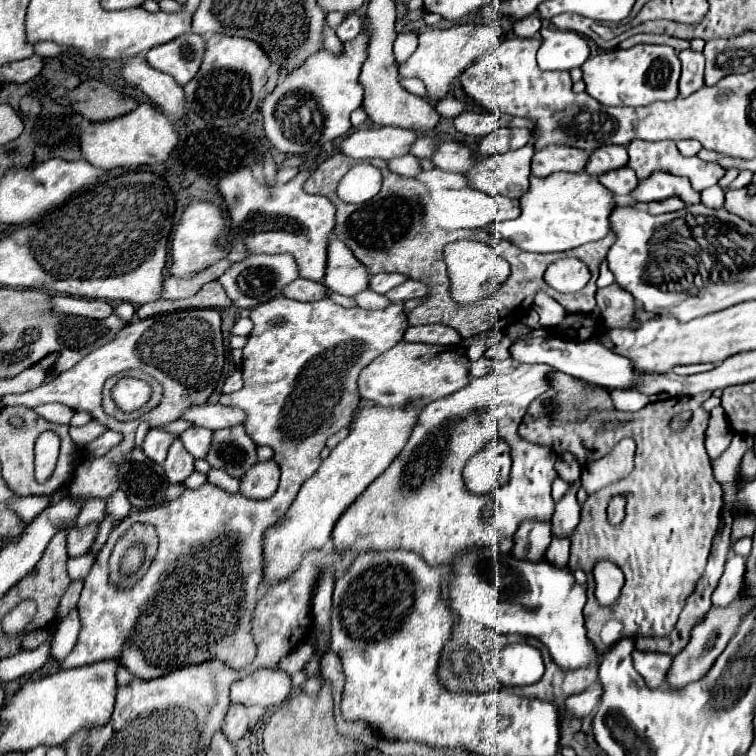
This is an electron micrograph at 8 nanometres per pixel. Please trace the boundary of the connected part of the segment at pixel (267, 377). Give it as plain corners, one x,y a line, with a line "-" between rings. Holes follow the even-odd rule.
278,296
252,308
250,320
254,322
254,328
244,346
244,388
232,394
222,394
220,404
246,410
246,434
256,444
270,446
276,452
274,460
282,468
276,494
266,500
250,500
242,494
224,494
224,490
206,482
204,486
186,490
180,498
154,510
138,510
126,516
110,532
106,546
98,552
90,574
84,578
84,590
78,600
82,630
74,650
60,662
60,668
78,668
90,662
120,658
134,676
152,680
174,672
184,664
200,664
212,658
222,658
232,668
246,668
252,662
254,644
250,642
250,618
254,614
258,588
262,582
264,530
286,514
300,490
300,484
318,470
322,462
320,450
324,448
328,436
340,428
350,426
354,420
354,412
360,404
360,394
356,388
360,370
370,364
370,360
398,344
408,324
402,302
396,302
384,310
362,310
344,308
330,298
318,302
298,302
286,296
-
134,522
152,524
158,532
160,546
154,564
148,568
148,574
144,574
142,580
130,588
130,594
122,594
118,586
110,584
108,558
120,534
126,532
126,528
130,528

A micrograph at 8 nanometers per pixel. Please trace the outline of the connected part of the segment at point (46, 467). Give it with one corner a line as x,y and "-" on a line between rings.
42,432
36,440
36,480
44,482
54,472
58,460
60,438
56,432

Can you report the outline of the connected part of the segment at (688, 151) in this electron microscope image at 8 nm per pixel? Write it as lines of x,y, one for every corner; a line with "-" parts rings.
682,140
682,142
678,142
676,146
678,146
678,150
680,150
684,156
694,156
694,154
698,154
698,150
702,148
702,144
698,144
696,140

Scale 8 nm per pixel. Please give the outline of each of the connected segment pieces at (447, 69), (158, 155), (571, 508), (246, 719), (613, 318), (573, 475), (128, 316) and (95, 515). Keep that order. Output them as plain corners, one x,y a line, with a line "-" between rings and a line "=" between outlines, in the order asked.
458,24
452,28
428,28
420,34
420,44
416,52
400,64
402,78
420,78
426,84
428,96
432,100
446,98
450,84
460,76
470,64
480,60
488,50
494,50
500,44
502,28
498,24
=
140,104
134,112
120,116
118,120
98,122
98,124
84,124
80,150
82,156
104,170
112,168
140,168
140,166
152,166
162,164
170,158
174,148
178,146
178,132
174,124
158,110
154,110
152,104
=
572,486
566,496
556,504
556,512
552,518
554,536
568,536
580,524
580,504
576,500
576,488
=
232,704
226,716
226,722
222,726
222,732
226,734
226,738
236,744
238,738
242,738
248,732
250,726
250,716
248,716
248,708
244,704
=
616,284
602,288
596,292
596,302
598,302
598,310
604,318
604,322
610,328
638,328
640,322
636,322
634,314
634,298
630,296
630,292
618,288
=
569,452
559,455
554,467
559,476
568,482
569,485
573,484
581,477
581,466
=
122,302
122,304
118,304
116,308
114,308
114,314
118,316
118,318
122,318
122,320
126,320
126,322
130,322
130,320
134,320
134,306
132,304
128,304
128,302
=
90,498
82,510
82,516
78,516
76,526
84,528
88,524
100,524
106,516
106,502
100,498

